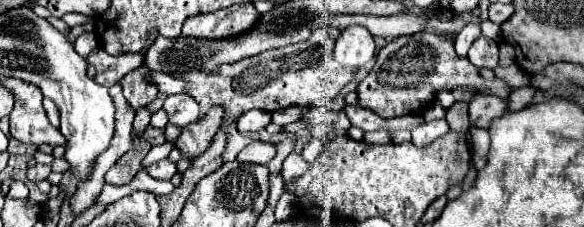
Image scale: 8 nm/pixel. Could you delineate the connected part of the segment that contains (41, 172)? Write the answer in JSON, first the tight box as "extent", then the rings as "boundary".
{"extent":[27,165,51,181],"boundary":[[[31,165],[29,169],[27,169],[27,177],[31,179],[31,181],[43,181],[43,179],[47,179],[47,175],[51,173],[51,165]]]}

